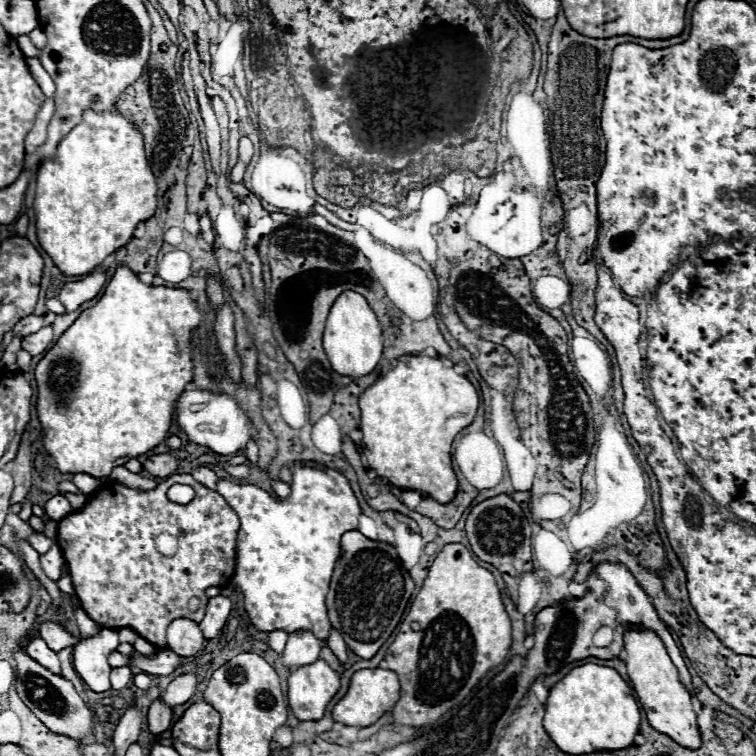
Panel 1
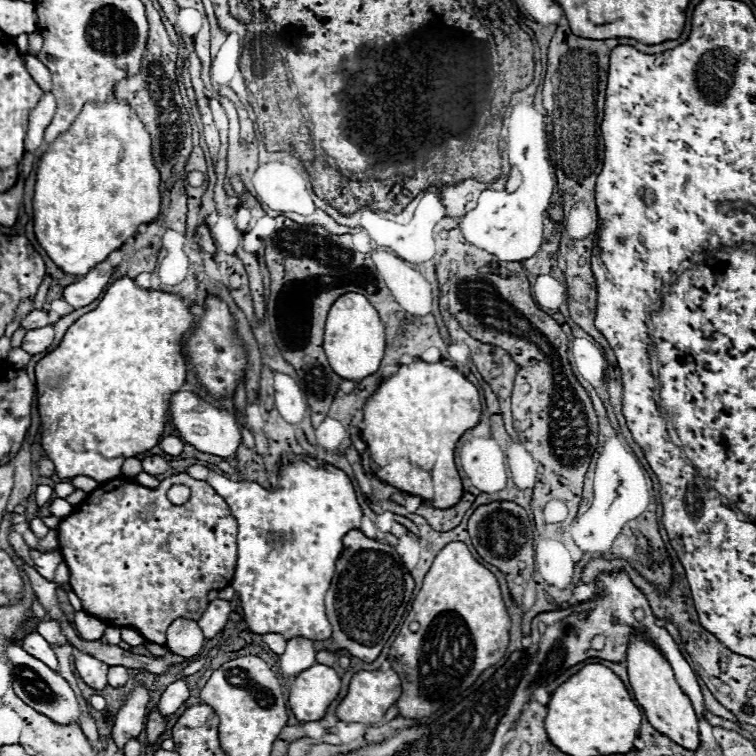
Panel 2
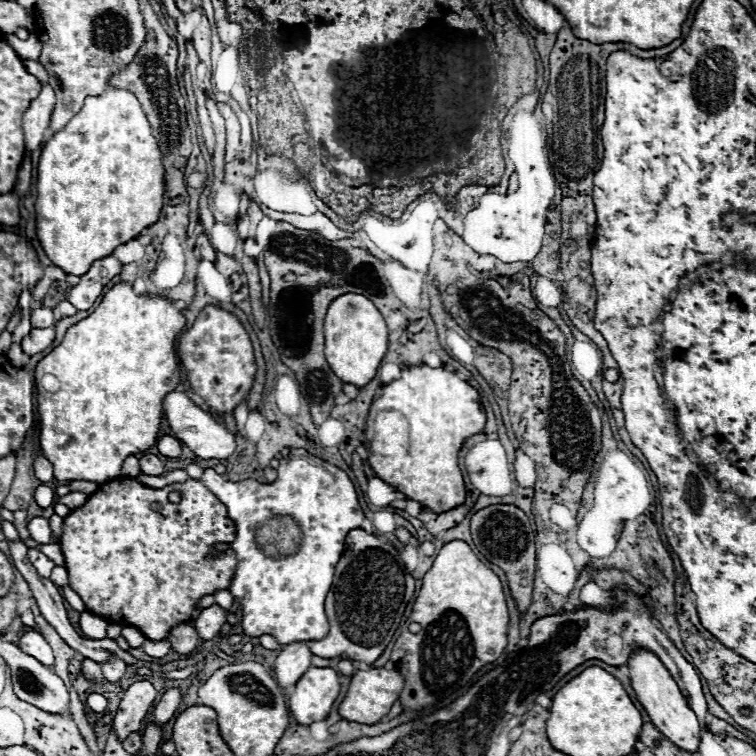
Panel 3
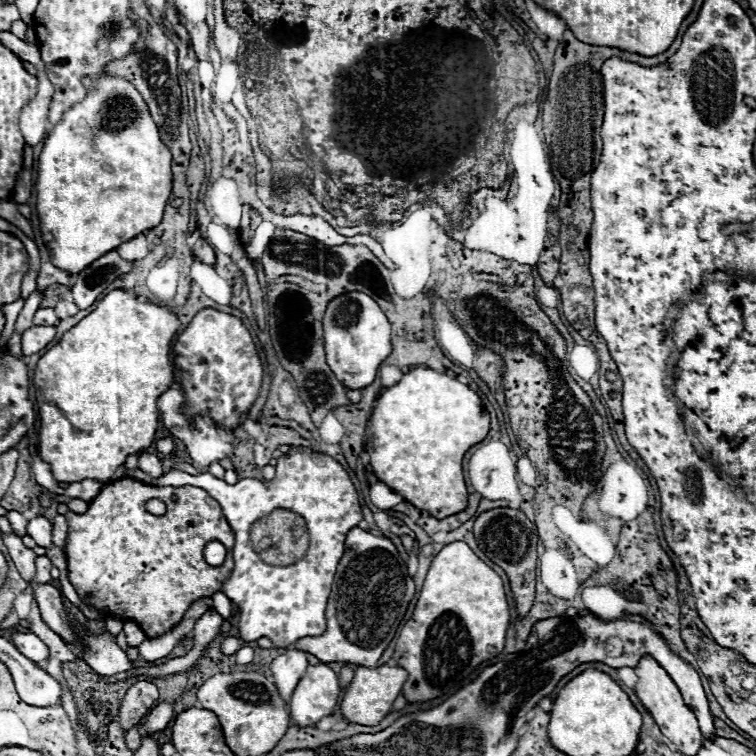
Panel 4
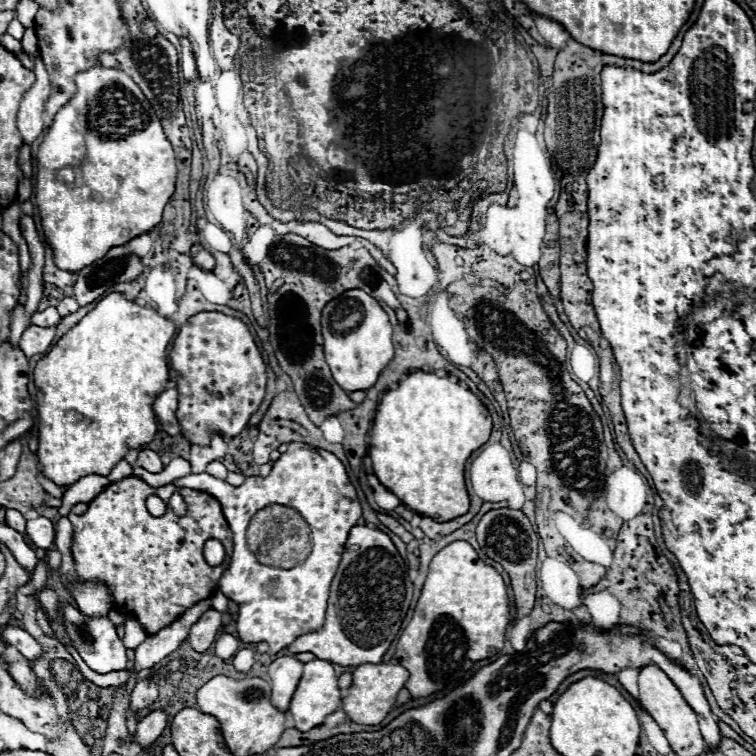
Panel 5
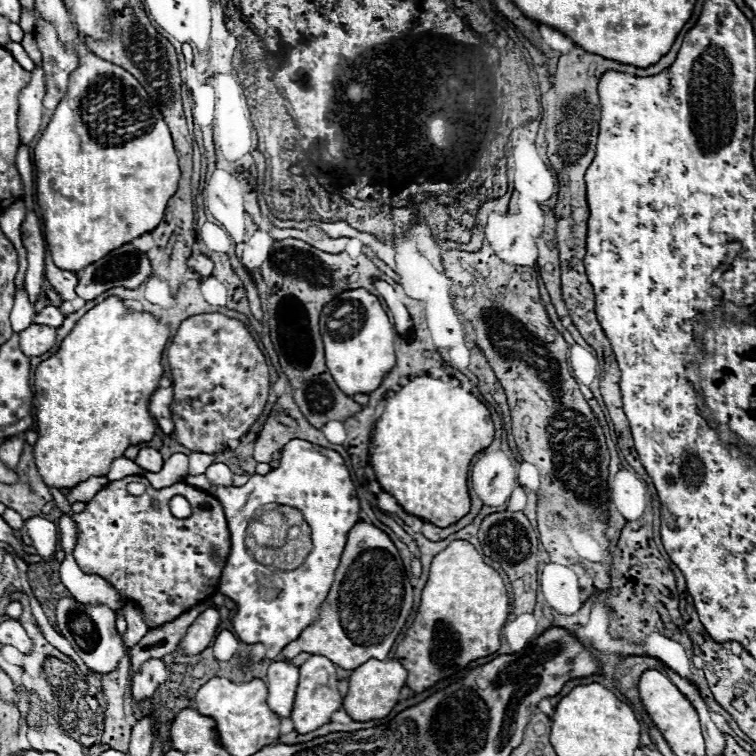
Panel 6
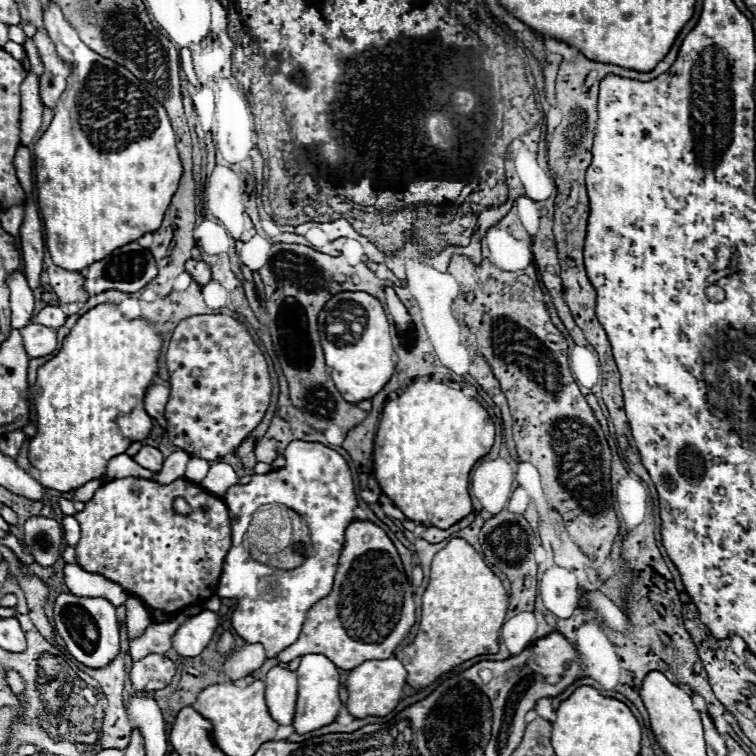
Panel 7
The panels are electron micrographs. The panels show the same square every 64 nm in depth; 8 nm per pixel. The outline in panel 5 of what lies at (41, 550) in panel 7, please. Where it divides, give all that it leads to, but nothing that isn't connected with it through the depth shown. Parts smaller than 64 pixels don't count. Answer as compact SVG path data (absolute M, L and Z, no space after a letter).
M38 516L34 520L28 520L26 534L34 540L34 544L38 548L50 550L52 544L54 544L54 524L48 518L44 518L44 516Z

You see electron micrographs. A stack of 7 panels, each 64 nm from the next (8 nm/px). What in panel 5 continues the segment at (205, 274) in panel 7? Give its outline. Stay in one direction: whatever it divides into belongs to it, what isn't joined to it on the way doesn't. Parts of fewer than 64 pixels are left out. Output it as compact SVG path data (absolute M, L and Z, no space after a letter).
M196 244L192 248L192 256L194 256L194 264L198 264L204 270L212 270L214 268L214 256L206 250L206 248L198 248L200 244Z

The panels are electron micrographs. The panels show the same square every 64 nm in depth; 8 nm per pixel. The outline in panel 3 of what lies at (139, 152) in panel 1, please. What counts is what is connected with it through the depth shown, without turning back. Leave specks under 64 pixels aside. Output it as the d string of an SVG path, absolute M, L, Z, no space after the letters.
M108 86L106 92L102 96L88 96L82 110L68 122L66 128L62 128L60 132L56 132L42 148L42 156L38 162L38 182L36 182L36 234L38 240L46 252L46 256L62 270L66 270L66 274L74 274L74 276L82 276L86 274L86 270L98 260L98 258L106 258L112 254L114 248L118 248L120 244L136 238L142 228L152 226L154 222L158 222L160 210L162 210L162 198L164 198L164 164L162 164L162 154L158 148L156 138L152 136L152 128L138 104L138 100L134 98L134 94L130 94L128 90L118 90L114 86Z

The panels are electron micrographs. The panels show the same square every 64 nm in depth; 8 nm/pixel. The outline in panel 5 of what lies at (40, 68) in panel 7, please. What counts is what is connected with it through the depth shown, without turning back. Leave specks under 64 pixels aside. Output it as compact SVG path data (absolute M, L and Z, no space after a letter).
M35 28L25 29L21 43L24 48L24 52L34 56L39 55L38 39Z

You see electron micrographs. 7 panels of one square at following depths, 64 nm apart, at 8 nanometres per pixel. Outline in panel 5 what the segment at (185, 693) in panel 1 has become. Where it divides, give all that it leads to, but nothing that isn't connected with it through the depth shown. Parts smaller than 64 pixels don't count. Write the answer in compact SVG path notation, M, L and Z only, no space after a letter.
M154 710L148 716L144 716L138 722L136 728L136 738L138 738L138 746L140 748L148 748L154 744L154 740L162 734L162 730L166 728L168 722L168 714L164 710Z

